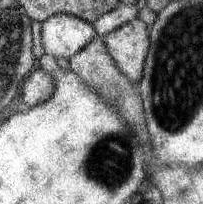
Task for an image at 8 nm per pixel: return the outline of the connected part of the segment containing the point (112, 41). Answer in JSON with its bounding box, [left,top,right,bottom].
[103,18,150,84]

